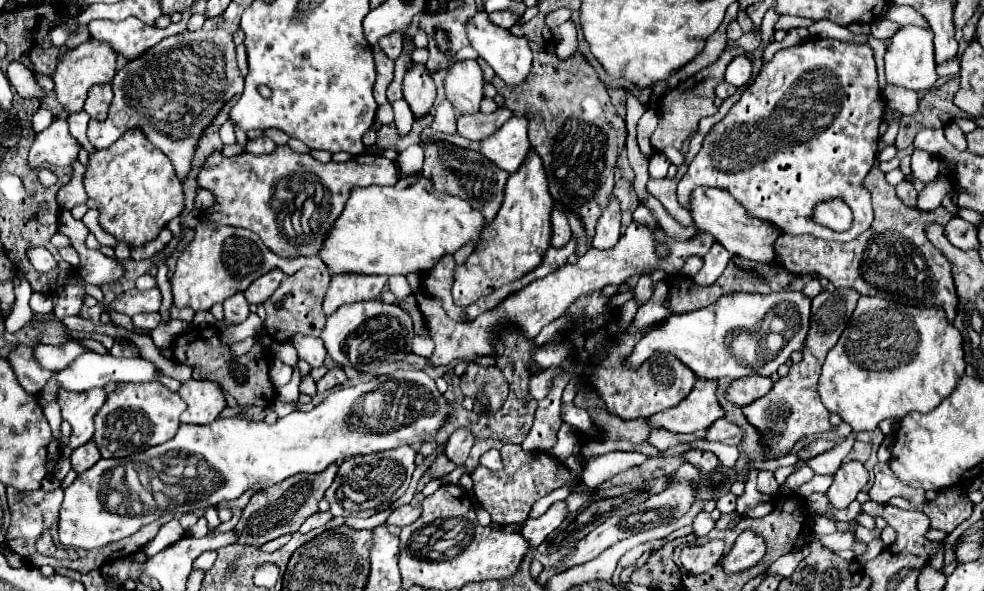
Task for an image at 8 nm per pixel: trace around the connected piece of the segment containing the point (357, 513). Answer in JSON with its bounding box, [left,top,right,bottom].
[324,446,416,518]

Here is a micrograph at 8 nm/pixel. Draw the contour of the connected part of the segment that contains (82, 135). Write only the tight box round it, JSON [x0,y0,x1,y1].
[67,110,96,154]

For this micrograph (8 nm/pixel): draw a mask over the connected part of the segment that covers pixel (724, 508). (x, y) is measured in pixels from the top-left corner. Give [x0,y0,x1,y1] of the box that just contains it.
[716,492,738,514]

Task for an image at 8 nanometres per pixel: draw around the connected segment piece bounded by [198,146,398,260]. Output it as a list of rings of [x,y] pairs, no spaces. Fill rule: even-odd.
[[[278,146],[276,152],[266,156],[244,152],[230,160],[216,152],[198,174],[200,188],[216,194],[216,204],[204,212],[204,218],[214,224],[240,226],[256,232],[262,242],[284,260],[320,254],[354,186],[394,186],[396,182],[398,168],[390,158],[366,152],[342,164],[322,164],[310,154],[294,152],[290,146]],[[284,180],[288,180],[288,196],[276,196],[276,188]]]

